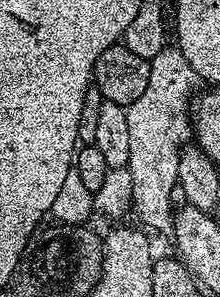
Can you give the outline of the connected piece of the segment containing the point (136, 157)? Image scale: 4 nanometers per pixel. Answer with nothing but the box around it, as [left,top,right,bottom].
[126,44,200,235]

